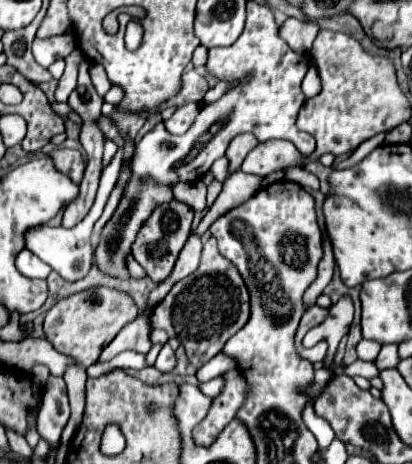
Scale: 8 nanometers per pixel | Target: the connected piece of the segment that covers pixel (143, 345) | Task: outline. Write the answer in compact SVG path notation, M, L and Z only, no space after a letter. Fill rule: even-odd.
M137 316L131 326L125 326L125 330L121 330L121 334L117 334L117 338L109 346L105 346L105 350L99 356L99 362L109 362L125 350L147 354L149 348L151 348L151 340L147 330L147 318Z

